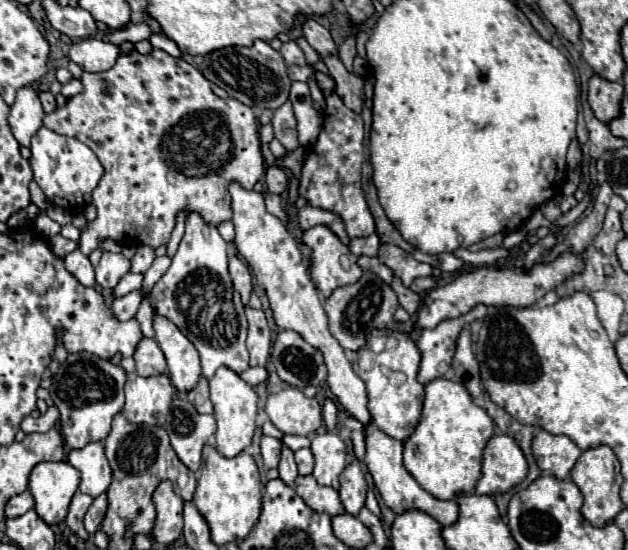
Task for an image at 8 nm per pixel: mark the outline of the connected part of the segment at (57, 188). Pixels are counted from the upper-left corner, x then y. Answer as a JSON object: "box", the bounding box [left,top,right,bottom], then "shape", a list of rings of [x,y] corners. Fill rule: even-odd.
{"box":[31,127,103,215],"shape":[[[41,127],[31,137],[31,169],[35,175],[37,185],[43,189],[47,199],[55,205],[65,209],[71,215],[83,213],[85,207],[91,203],[91,193],[103,177],[103,167],[97,155],[75,137],[59,135],[47,127]]]}

